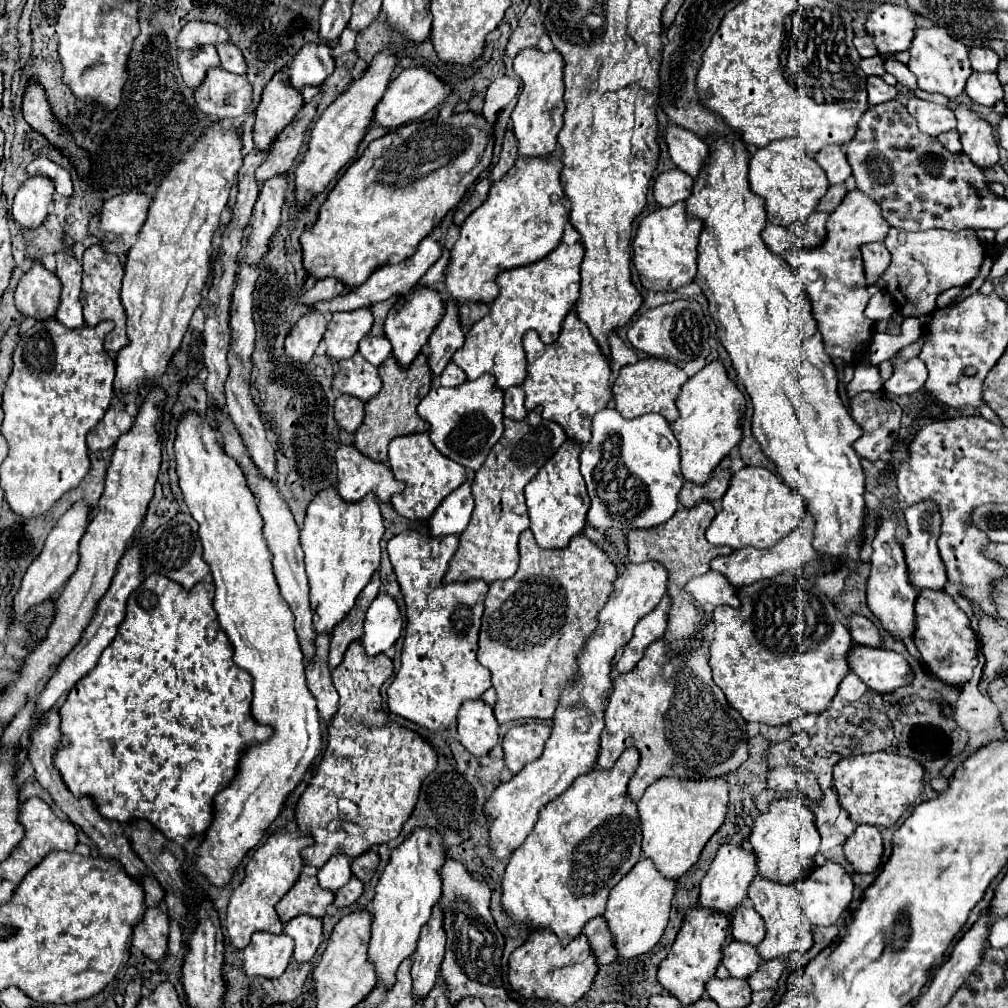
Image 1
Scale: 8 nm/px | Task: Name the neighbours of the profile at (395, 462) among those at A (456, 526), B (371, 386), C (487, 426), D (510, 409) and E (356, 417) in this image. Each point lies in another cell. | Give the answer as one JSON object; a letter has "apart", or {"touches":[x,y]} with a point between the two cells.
{"A":{"touches":[447,496]},"B":"apart","C":{"touches":[443,454]},"D":"apart","E":"apart"}

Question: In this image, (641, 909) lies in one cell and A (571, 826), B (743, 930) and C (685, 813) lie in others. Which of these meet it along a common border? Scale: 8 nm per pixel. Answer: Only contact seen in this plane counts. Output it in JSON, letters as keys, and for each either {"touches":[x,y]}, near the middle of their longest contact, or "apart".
{"A":{"touches":[617,883]},"B":"apart","C":{"touches":[657,869]}}

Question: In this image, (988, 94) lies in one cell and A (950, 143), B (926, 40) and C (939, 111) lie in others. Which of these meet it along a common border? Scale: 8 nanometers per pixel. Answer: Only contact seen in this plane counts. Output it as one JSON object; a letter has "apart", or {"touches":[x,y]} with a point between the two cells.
{"A":"apart","B":{"touches":[966,80]},"C":"apart"}

